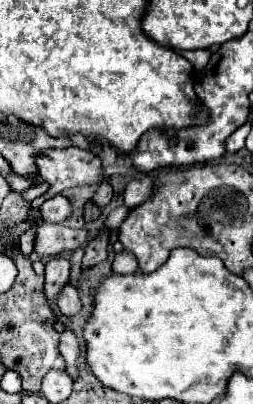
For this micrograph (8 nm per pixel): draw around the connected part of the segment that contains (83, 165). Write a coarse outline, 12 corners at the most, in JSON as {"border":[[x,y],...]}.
{"border":[[78,147],[38,155],[46,197],[94,185],[94,203],[106,207],[112,185],[100,157]]}

